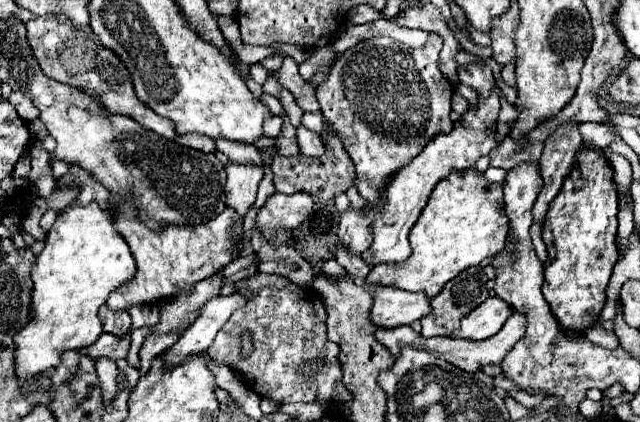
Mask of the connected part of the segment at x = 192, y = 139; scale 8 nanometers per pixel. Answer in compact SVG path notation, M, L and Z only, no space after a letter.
M43 16L43 18L35 18L35 20L27 22L27 40L31 44L31 50L33 50L39 66L53 80L69 84L69 86L77 86L77 88L97 90L101 94L101 106L107 112L125 114L125 116L137 120L141 126L157 132L159 136L177 140L177 144L183 144L183 146L189 146L189 148L195 148L201 152L215 152L215 144L209 136L201 136L195 132L179 136L179 134L175 134L173 122L169 122L167 118L149 110L135 96L127 68L121 64L121 60L117 60L117 56L113 52L103 48L103 44L99 42L99 36L89 26L75 26L65 16Z

